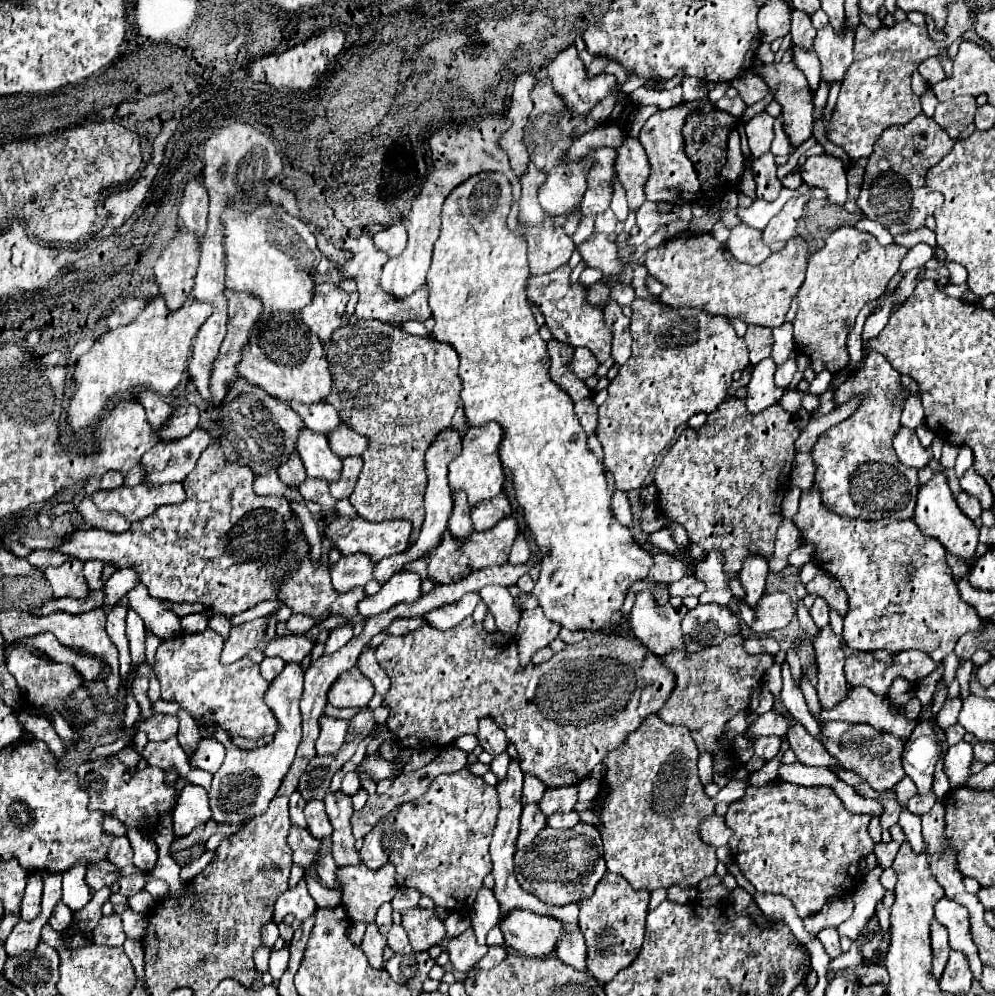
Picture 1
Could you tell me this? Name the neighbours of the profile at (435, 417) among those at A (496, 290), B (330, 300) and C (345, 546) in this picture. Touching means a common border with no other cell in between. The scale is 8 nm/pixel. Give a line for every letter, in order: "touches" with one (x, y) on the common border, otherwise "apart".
A: touches (457, 367)
B: touches (336, 331)
C: touches (392, 519)

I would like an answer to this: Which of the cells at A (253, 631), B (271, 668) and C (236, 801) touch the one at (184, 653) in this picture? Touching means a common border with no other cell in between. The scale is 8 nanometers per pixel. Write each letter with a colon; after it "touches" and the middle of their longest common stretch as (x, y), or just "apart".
A: touches (232, 662)
B: touches (262, 676)
C: touches (270, 710)

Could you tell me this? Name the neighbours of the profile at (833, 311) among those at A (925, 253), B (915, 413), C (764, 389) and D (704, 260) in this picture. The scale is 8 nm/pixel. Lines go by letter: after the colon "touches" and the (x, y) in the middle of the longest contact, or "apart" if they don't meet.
A: touches (902, 260)
B: apart
C: apart
D: touches (801, 283)

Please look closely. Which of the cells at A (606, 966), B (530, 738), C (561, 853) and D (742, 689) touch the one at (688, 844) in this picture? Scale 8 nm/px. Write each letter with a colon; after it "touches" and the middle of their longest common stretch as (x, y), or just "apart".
A: touches (628, 882)
B: touches (628, 736)
C: touches (602, 850)
D: touches (683, 726)

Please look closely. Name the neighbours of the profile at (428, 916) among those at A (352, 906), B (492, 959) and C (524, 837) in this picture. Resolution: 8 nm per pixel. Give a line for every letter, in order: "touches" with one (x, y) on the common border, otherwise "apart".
A: apart
B: apart
C: apart

